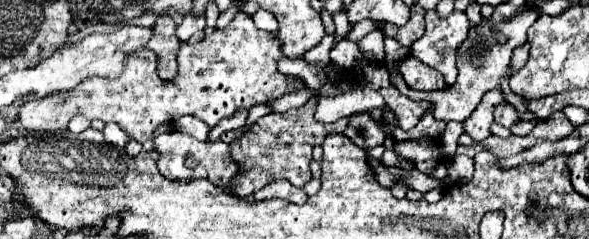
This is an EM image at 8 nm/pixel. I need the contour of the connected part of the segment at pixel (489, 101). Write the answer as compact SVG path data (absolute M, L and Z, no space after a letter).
M494 87L494 91L488 91L478 109L474 109L474 113L464 121L464 127L466 127L466 133L476 139L476 141L484 141L486 137L490 137L490 125L494 121L492 113L494 109L504 101L504 93L502 93L502 87Z

